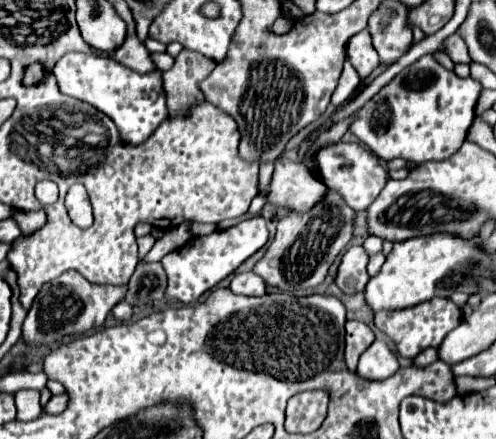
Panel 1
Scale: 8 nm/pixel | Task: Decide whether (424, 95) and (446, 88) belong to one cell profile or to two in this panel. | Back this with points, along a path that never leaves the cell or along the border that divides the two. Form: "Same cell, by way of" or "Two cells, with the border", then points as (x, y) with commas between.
Same cell, by way of (435, 89)

